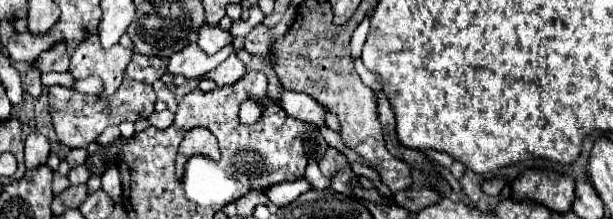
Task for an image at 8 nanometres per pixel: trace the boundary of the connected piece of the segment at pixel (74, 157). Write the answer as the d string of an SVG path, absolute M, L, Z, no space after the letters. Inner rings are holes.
M71 149L71 151L67 151L65 161L69 163L69 167L77 167L77 165L85 163L85 157L87 157L85 149Z

